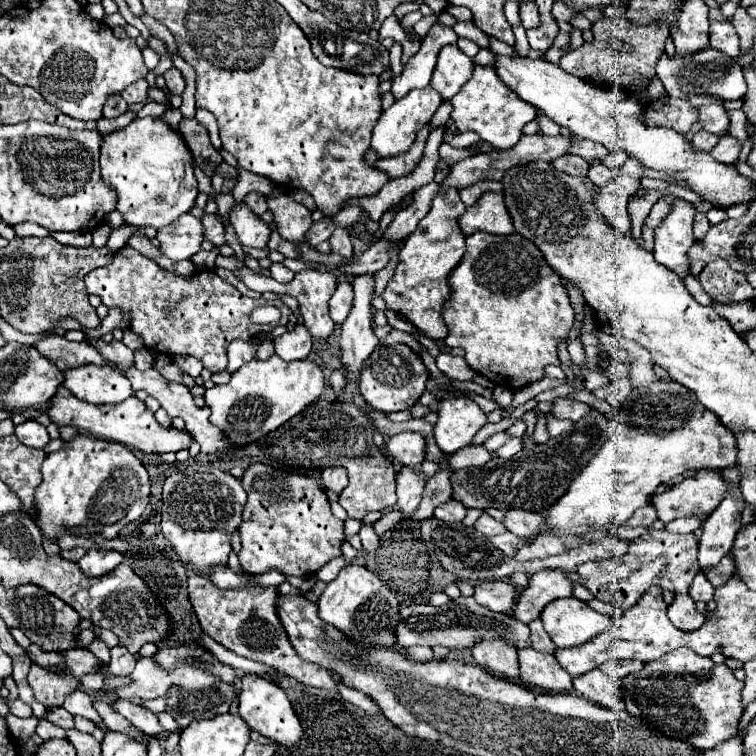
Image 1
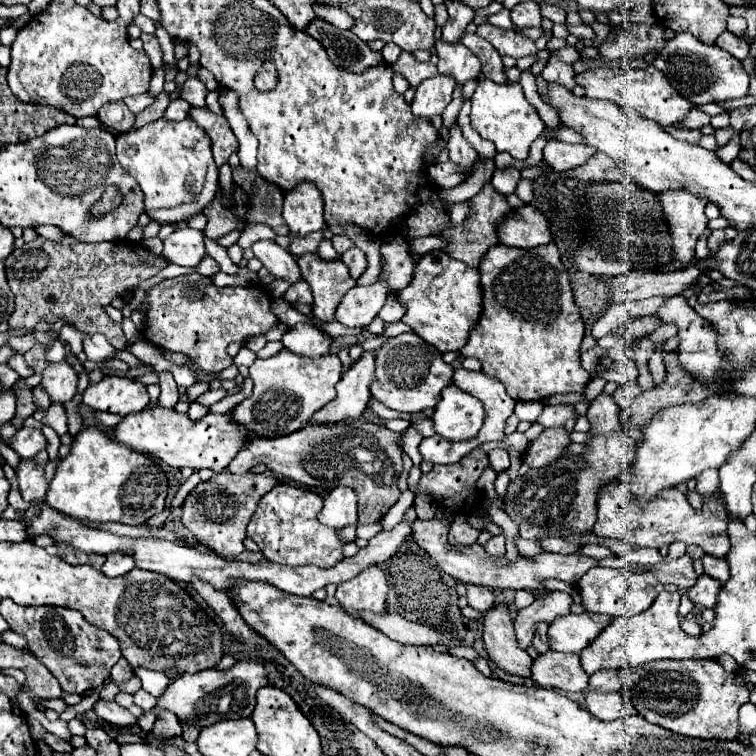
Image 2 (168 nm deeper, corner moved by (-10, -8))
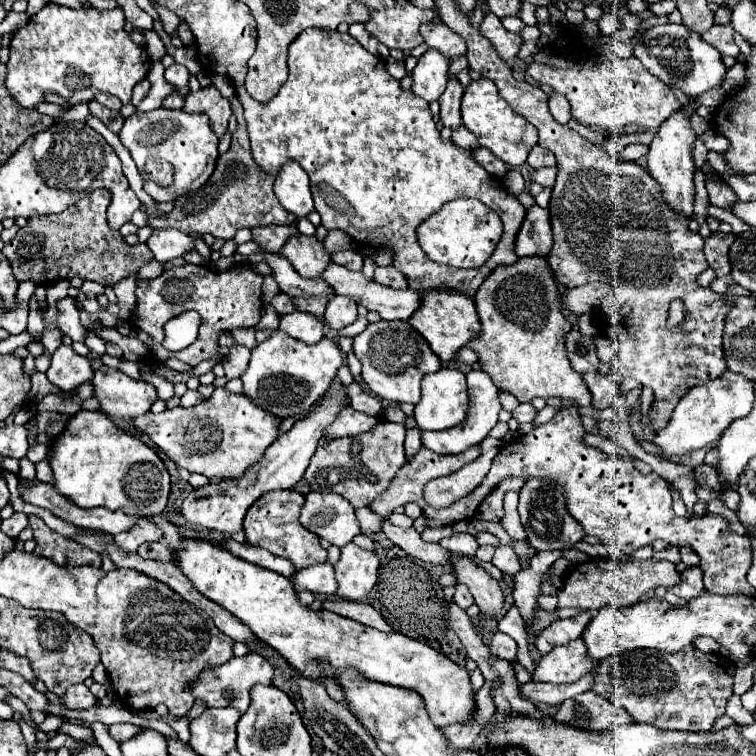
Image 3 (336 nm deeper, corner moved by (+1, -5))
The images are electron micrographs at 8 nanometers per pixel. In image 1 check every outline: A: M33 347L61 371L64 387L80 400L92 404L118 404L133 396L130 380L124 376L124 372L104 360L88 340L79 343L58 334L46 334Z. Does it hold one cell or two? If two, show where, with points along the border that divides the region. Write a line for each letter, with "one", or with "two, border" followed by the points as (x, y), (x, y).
A: two, border (114, 367), (108, 364), (83, 363), (60, 370)

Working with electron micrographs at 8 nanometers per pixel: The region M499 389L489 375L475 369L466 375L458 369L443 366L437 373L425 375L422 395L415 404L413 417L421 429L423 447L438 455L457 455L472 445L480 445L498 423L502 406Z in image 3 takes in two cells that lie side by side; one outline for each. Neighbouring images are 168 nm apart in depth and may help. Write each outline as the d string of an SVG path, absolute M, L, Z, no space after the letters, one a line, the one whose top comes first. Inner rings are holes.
M443 366L437 373L425 375L422 380L422 395L415 404L413 417L422 431L443 431L461 424L469 405L466 375L458 369Z
M475 369L466 374L466 385L468 387L469 405L467 415L461 424L443 431L422 431L421 443L423 447L438 453L438 455L457 455L463 453L472 445L480 445L483 439L489 436L491 429L498 423L499 411L502 406L499 400L499 389L493 384L489 375Z

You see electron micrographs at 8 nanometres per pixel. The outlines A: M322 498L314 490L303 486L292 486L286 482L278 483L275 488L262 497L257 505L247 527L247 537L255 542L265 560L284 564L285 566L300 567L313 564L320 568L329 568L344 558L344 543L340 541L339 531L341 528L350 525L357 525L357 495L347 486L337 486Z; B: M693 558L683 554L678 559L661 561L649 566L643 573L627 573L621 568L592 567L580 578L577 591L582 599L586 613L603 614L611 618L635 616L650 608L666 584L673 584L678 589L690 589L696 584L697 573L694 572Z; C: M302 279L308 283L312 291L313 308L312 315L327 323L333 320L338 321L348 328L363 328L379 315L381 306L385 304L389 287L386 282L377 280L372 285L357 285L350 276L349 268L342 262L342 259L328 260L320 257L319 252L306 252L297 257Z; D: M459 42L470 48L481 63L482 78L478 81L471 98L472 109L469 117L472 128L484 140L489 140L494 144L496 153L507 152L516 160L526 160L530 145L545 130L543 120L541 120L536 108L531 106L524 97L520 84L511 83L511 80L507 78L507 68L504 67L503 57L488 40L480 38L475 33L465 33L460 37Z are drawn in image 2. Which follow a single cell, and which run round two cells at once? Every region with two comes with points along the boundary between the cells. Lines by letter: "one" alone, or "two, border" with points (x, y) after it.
A: two, border (323, 498), (319, 511), (316, 514), (316, 519), (338, 531)
B: one
C: two, border (356, 285), (341, 298), (335, 307), (333, 314), (335, 319)
D: two, border (482, 77), (485, 76), (497, 82), (510, 83)

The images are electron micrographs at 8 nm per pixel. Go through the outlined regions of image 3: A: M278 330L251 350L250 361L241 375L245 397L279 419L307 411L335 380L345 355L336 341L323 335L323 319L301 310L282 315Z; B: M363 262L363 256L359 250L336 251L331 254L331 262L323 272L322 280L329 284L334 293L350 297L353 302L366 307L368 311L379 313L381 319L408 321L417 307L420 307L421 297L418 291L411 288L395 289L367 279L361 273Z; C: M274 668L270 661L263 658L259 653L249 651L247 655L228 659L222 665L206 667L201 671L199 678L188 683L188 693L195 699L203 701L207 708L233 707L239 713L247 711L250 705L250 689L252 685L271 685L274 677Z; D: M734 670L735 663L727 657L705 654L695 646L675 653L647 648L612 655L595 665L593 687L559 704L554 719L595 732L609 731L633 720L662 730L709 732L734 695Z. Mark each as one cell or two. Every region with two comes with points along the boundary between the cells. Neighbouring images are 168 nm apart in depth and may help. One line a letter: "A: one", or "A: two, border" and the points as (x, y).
A: two, border (278, 330), (282, 330), (291, 337), (307, 344), (316, 343), (323, 338)
B: two, border (331, 262), (345, 266), (349, 270), (360, 272)
C: one
D: two, border (589, 690), (602, 694), (617, 706), (624, 708), (633, 719)

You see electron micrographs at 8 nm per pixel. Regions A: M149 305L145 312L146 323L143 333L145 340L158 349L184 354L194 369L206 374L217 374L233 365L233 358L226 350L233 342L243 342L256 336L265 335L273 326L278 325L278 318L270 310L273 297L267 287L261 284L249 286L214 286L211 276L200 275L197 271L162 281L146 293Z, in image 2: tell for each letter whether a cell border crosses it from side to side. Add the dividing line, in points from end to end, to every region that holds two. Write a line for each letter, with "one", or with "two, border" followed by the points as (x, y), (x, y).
A: one

